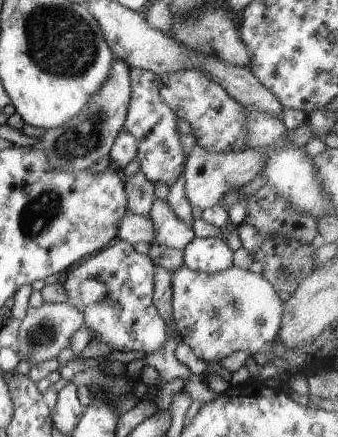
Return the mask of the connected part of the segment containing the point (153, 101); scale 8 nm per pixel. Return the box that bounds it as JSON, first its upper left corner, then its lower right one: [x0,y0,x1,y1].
[123,69,187,187]

